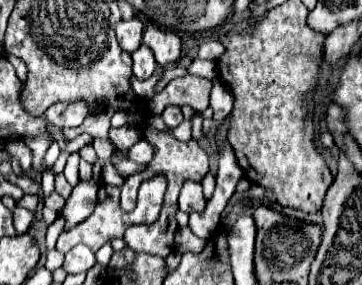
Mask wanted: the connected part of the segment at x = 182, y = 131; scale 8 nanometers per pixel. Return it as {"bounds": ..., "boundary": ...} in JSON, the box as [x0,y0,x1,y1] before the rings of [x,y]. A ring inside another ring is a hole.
{"bounds":[172,120,192,141],"boundary":[[[184,120],[181,124],[172,130],[173,136],[179,141],[189,141],[192,139],[191,128],[191,121]]]}

